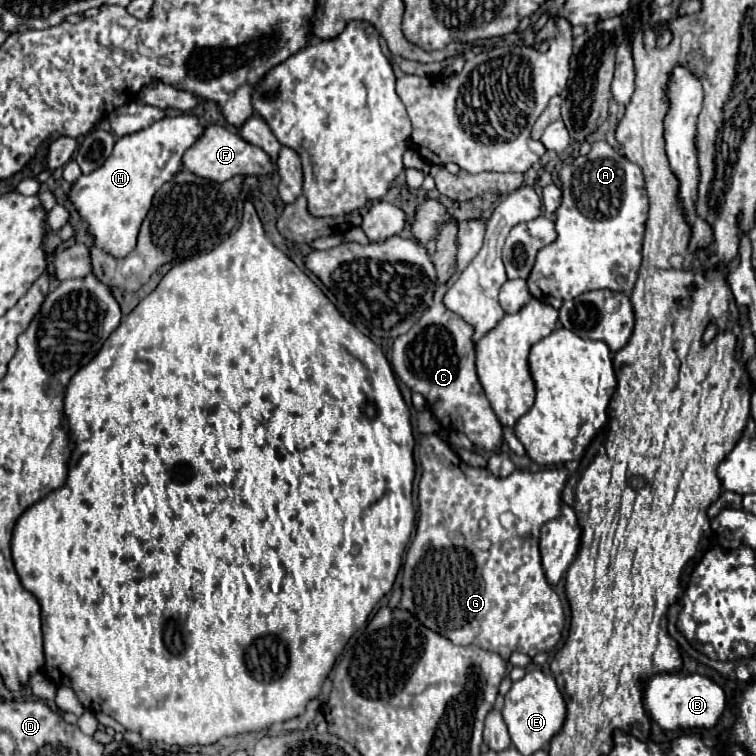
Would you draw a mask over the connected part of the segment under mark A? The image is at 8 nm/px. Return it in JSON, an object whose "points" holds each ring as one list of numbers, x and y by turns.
{"points":[[606,142,592,144,588,156,562,166,562,204,556,210,556,242,544,246,528,276,530,294,554,308,584,292,610,288,632,292,640,268,640,250,648,214,642,170]]}

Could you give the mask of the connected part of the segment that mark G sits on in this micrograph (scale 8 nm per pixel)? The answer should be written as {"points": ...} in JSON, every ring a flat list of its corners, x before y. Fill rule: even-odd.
{"points":[[436,434,420,438,420,464,420,520,404,562,400,608,416,616,422,626,446,636,454,644,476,644,500,654,504,660,508,660,512,652,522,652,532,658,540,652,554,650,562,636,564,612,560,598,542,572,538,536,542,524,560,514,562,488,568,472,564,468,542,470,536,474,514,470,508,478,494,478,486,468,466,466],[504,512,512,512,516,516,516,526,510,530,500,522],[480,518,488,518,488,528,478,534],[478,538,488,538,492,542,490,548,480,550,474,544]]}

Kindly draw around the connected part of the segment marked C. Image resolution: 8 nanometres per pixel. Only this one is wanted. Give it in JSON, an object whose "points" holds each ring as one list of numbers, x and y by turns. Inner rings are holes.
{"points":[[470,220,460,224,458,234,458,268,456,274,440,284,434,294,434,304,420,316,420,320,402,336,394,340,392,346,392,368,396,376,412,390,426,398,430,410,440,420,448,432,464,432,470,442,482,452,498,452,502,446,502,426,490,408,486,394,478,382,474,368,474,328,462,320,456,312,442,304,446,290,458,280,460,272,470,264,470,260,482,248,484,222]]}

